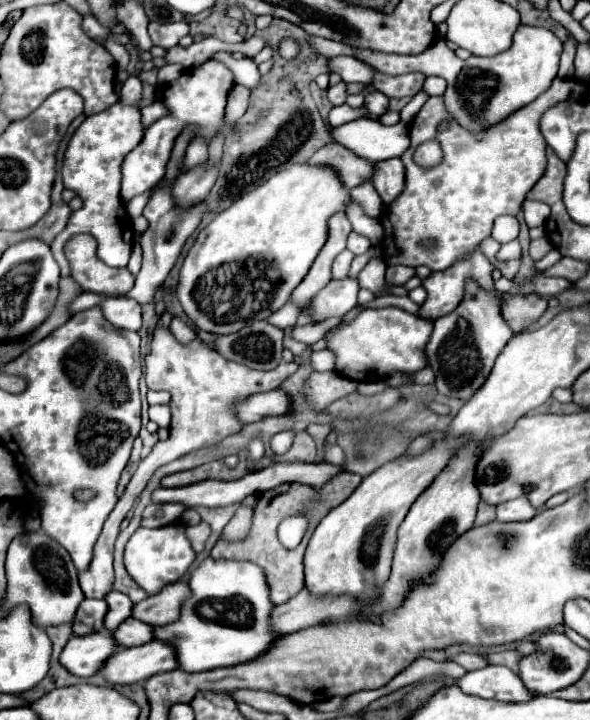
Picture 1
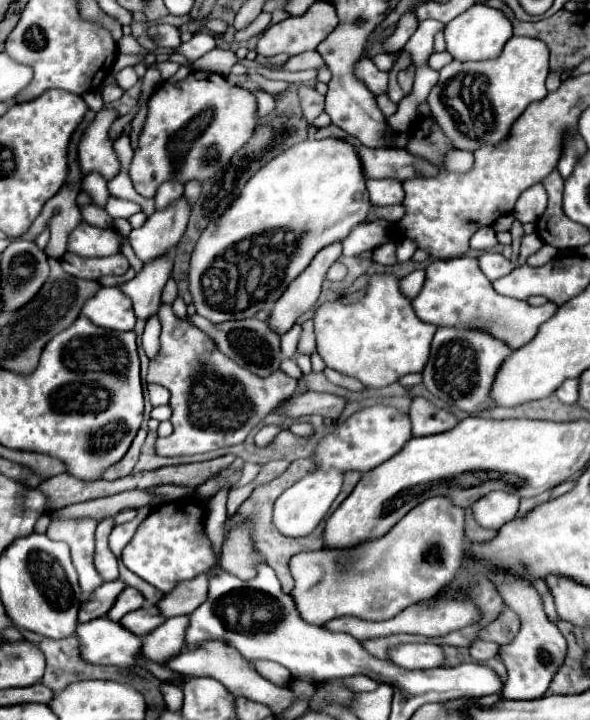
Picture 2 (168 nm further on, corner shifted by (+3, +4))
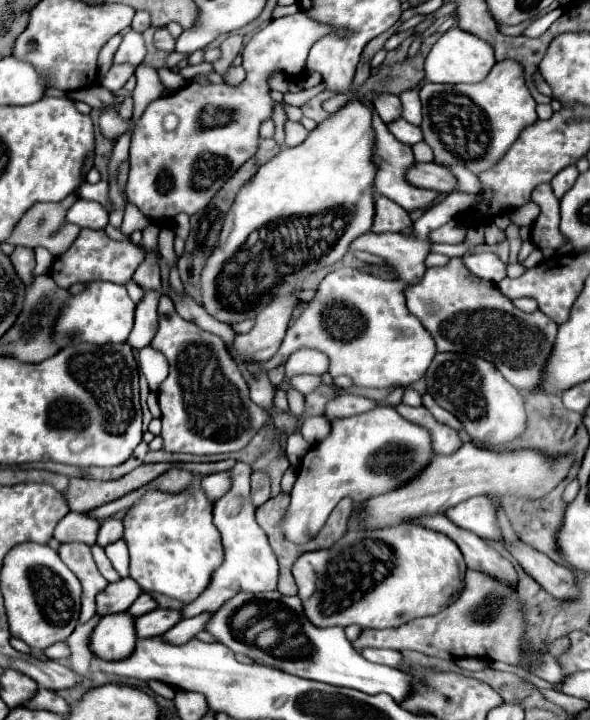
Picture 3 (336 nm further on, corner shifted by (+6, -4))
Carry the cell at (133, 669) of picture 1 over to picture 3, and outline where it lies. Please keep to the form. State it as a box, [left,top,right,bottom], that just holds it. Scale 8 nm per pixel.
[162,613,210,645]

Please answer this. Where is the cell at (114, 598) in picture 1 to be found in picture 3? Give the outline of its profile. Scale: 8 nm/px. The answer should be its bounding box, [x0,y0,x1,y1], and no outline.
[128,593,158,617]

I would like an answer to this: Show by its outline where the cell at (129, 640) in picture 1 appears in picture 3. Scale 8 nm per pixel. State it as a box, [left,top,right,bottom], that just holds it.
[136,609,180,637]

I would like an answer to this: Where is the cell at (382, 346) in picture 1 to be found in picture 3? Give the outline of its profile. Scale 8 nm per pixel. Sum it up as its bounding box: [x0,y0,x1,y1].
[264,267,436,389]

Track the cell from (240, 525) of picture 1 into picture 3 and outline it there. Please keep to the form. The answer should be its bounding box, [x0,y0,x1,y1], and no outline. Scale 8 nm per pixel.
[252,473,270,505]

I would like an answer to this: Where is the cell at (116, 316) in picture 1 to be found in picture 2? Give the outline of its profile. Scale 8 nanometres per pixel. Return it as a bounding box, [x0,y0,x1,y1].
[81,287,137,331]

